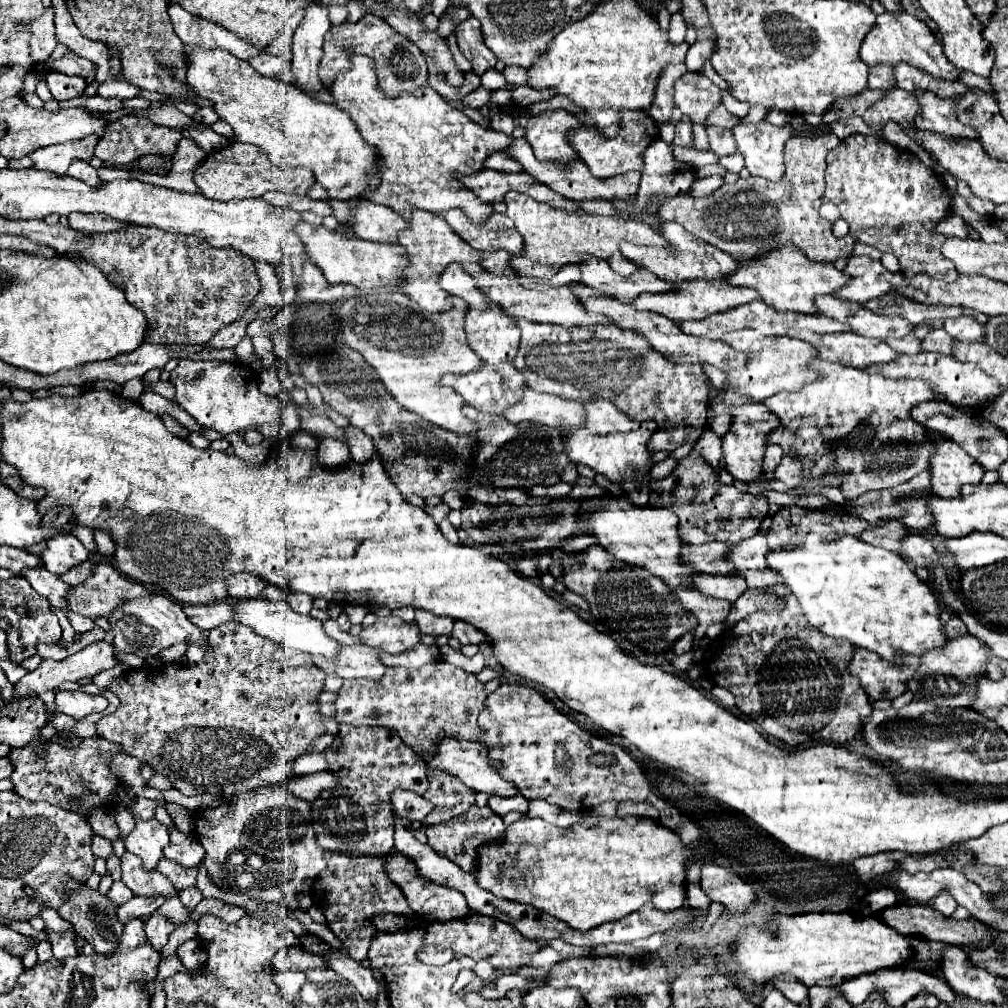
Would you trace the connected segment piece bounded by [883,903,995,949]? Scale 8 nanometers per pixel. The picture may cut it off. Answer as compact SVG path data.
M903 903L903 905L887 907L887 909L883 909L883 923L893 927L895 931L899 931L901 935L911 935L911 931L915 931L915 935L927 935L931 941L945 941L951 945L967 943L969 949L977 949L979 945L987 945L995 937L995 933L989 933L987 927L975 919L965 919L965 921L945 919L929 905L905 905Z

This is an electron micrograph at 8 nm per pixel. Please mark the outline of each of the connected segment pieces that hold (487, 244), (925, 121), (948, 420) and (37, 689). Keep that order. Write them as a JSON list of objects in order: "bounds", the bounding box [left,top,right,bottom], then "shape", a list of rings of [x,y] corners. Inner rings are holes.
[{"bounds":[439,209,523,255],"shape":[[[449,209],[439,213],[439,217],[443,217],[463,241],[479,251],[503,249],[507,253],[519,255],[519,251],[523,249],[523,239],[515,231],[515,225],[511,223],[511,219],[507,219],[507,215],[493,213],[483,223],[473,223],[463,213],[463,209]]]},{"bounds":[915,91,977,139],"shape":[[[915,91],[915,97],[919,101],[919,117],[915,119],[917,127],[923,127],[927,131],[943,131],[943,135],[959,135],[969,139],[977,137],[975,131],[971,131],[971,127],[963,127],[957,121],[953,99],[943,99],[929,91]]]},{"bounds":[911,401,1007,469],"shape":[[[943,401],[917,403],[915,407],[911,407],[911,419],[923,425],[927,431],[939,433],[959,443],[983,469],[997,469],[1007,459],[1007,437],[1001,431],[995,431],[991,423],[971,423],[971,419],[963,415],[963,409],[951,407],[951,403],[943,403]]]},{"bounds":[15,641,119,697],"shape":[[[99,641],[87,645],[85,649],[69,655],[63,661],[45,659],[43,665],[35,671],[29,671],[17,685],[15,695],[23,697],[27,693],[43,693],[51,691],[63,681],[81,681],[85,677],[93,677],[105,669],[113,669],[119,663],[115,655],[115,647],[107,641]]]}]

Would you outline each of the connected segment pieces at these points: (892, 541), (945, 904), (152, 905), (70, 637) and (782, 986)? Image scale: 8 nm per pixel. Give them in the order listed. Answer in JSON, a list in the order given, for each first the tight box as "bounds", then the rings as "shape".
[{"bounds":[859,521,909,551],"shape":[[[887,521],[883,525],[875,525],[875,527],[867,529],[867,531],[863,531],[859,535],[859,539],[867,541],[871,545],[879,545],[883,549],[897,551],[899,549],[899,539],[905,533],[909,533],[909,529],[903,523],[899,523],[899,521]]]},{"bounds":[933,891,957,917],"shape":[[[943,891],[941,895],[937,895],[937,897],[933,899],[933,907],[935,907],[939,913],[943,913],[945,917],[949,917],[949,915],[955,911],[957,903],[955,903],[955,899],[953,899],[947,891]]]},{"bounds":[117,897,163,925],"shape":[[[133,897],[129,903],[125,903],[117,909],[117,919],[125,925],[135,917],[151,917],[153,911],[159,907],[159,903],[163,903],[163,897],[159,897],[159,899]]]},{"bounds":[51,606,75,648],"shape":[[[51,606],[51,610],[59,617],[59,623],[62,627],[62,637],[61,641],[65,648],[70,647],[74,642],[75,630],[70,625],[70,621],[67,616],[59,609],[55,609],[55,607]]]},{"bounds":[777,979,809,1003],"shape":[[[779,979],[777,989],[783,991],[795,1003],[803,1003],[807,993],[809,993],[807,987],[803,987],[803,983],[795,983],[795,979]]]}]

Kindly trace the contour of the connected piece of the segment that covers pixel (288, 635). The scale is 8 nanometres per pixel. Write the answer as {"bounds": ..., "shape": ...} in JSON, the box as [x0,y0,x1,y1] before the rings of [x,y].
{"bounds":[235,597,341,657],"shape":[[[261,597],[243,599],[243,601],[235,601],[235,607],[237,607],[235,621],[251,627],[255,633],[279,643],[281,647],[297,649],[297,651],[305,651],[305,653],[313,653],[313,655],[323,655],[323,657],[333,657],[341,647],[339,643],[335,643],[331,637],[325,635],[323,623],[319,619],[313,619],[311,615],[295,613],[285,599],[277,601],[277,603],[269,601],[269,599],[261,599]]]}

